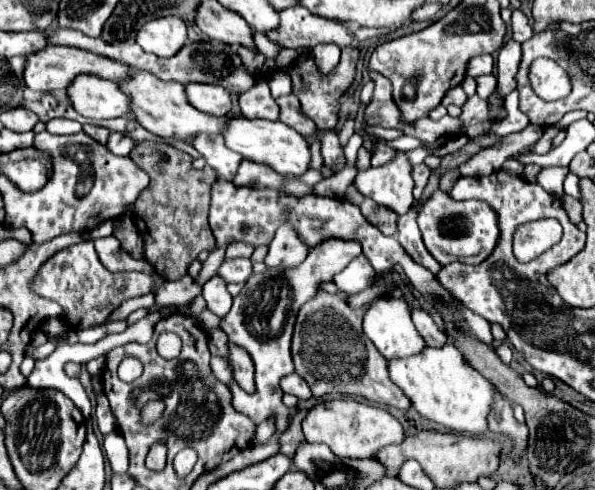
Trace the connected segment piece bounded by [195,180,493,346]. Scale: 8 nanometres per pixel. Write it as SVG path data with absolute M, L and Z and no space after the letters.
M215 180L215 184L211 186L211 208L209 208L209 224L211 224L211 230L217 238L217 248L209 254L209 258L203 262L203 268L199 272L199 276L195 278L195 284L203 286L213 274L217 274L219 270L219 264L223 262L223 254L225 254L225 248L227 244L235 242L235 240L243 240L251 246L269 246L269 242L273 240L275 236L275 230L285 224L285 222L291 222L293 230L297 232L297 238L307 244L307 246L317 246L319 242L323 240L329 240L329 238L341 238L341 240L359 240L361 246L363 246L363 254L367 256L367 260L371 262L371 266L375 268L377 274L393 268L395 264L401 264L409 282L423 294L423 296L429 296L433 298L435 302L441 302L441 304L447 304L451 308L457 308L461 310L463 314L463 320L465 324L471 328L471 332L485 344L491 346L493 342L493 336L491 336L491 324L487 320L483 320L483 316L471 312L469 308L463 308L447 290L439 288L439 282L435 280L435 276L415 264L407 252L401 248L401 244L397 242L395 236L385 236L381 234L373 224L369 224L361 210L351 204L349 200L343 200L343 198L325 198L325 196L303 196L303 198L295 198L295 196L287 196L287 194L281 194L277 190L271 190L271 188L251 188L251 186L237 186L233 182L225 182L225 180Z

